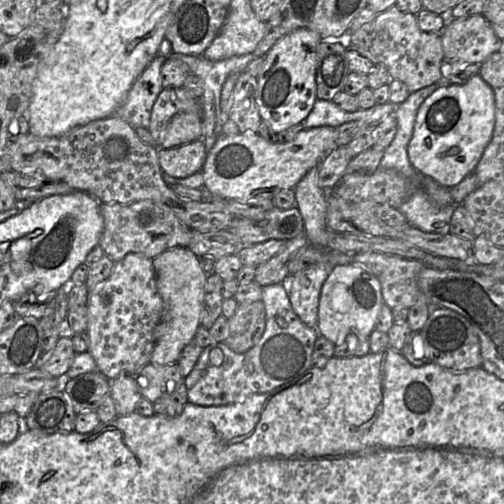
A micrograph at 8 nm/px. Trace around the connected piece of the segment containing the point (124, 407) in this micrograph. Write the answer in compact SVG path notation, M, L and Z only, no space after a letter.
M121 371L116 378L111 380L110 396L114 401L118 416L135 412L138 402L142 399L135 375L129 371Z

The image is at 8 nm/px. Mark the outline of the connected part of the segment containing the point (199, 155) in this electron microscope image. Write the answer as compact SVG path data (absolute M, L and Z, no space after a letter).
M202 139L170 149L159 148L159 165L164 174L175 178L188 177L202 170L207 152Z

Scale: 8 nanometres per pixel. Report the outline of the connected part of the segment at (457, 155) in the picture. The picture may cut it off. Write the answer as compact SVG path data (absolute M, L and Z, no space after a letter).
M479 73L462 85L439 86L419 107L407 152L412 166L441 186L451 188L473 172L490 143L495 127L495 97Z

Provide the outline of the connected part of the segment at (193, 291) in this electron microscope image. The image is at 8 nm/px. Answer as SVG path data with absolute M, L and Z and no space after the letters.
M173 247L153 258L156 286L163 303L162 315L154 329L154 349L149 364L169 365L177 362L183 348L195 337L208 276L200 265L200 257L187 247Z

